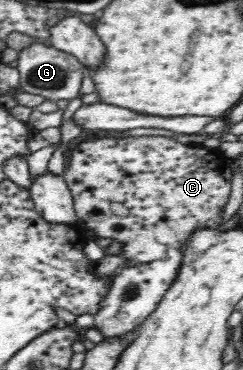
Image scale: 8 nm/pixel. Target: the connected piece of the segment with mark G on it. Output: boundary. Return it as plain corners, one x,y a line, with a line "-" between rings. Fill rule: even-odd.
42,43
33,45
17,54
20,71
19,86
26,93
40,94
52,101
72,101
82,96
80,85
84,78
84,65
74,56
54,47
46,47

